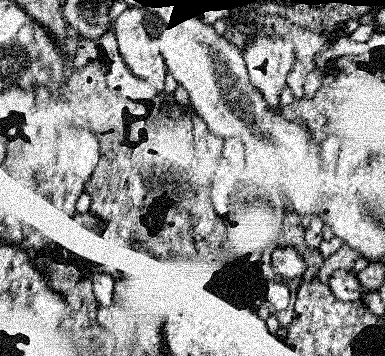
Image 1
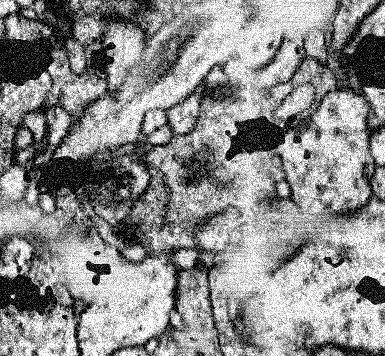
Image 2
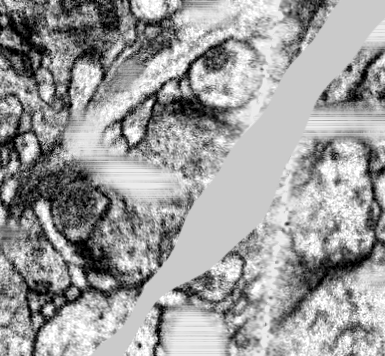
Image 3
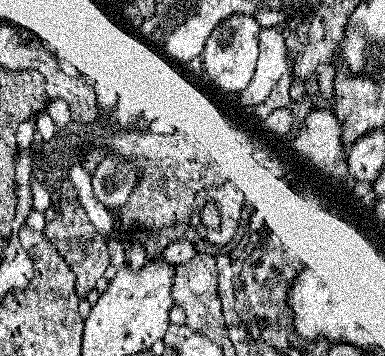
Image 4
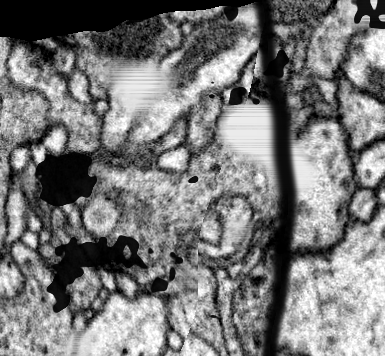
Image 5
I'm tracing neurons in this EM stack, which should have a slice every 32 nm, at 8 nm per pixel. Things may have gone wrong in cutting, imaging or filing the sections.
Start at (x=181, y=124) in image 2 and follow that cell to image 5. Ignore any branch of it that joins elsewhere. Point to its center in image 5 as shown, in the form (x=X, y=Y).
(x=208, y=112)

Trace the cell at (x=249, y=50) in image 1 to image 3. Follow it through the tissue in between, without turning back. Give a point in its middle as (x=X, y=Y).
(x=86, y=79)

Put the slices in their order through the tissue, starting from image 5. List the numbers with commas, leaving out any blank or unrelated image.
5, 4, 3, 2, 1

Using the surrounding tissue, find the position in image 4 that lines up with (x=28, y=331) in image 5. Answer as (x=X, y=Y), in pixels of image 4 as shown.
(x=40, y=317)

